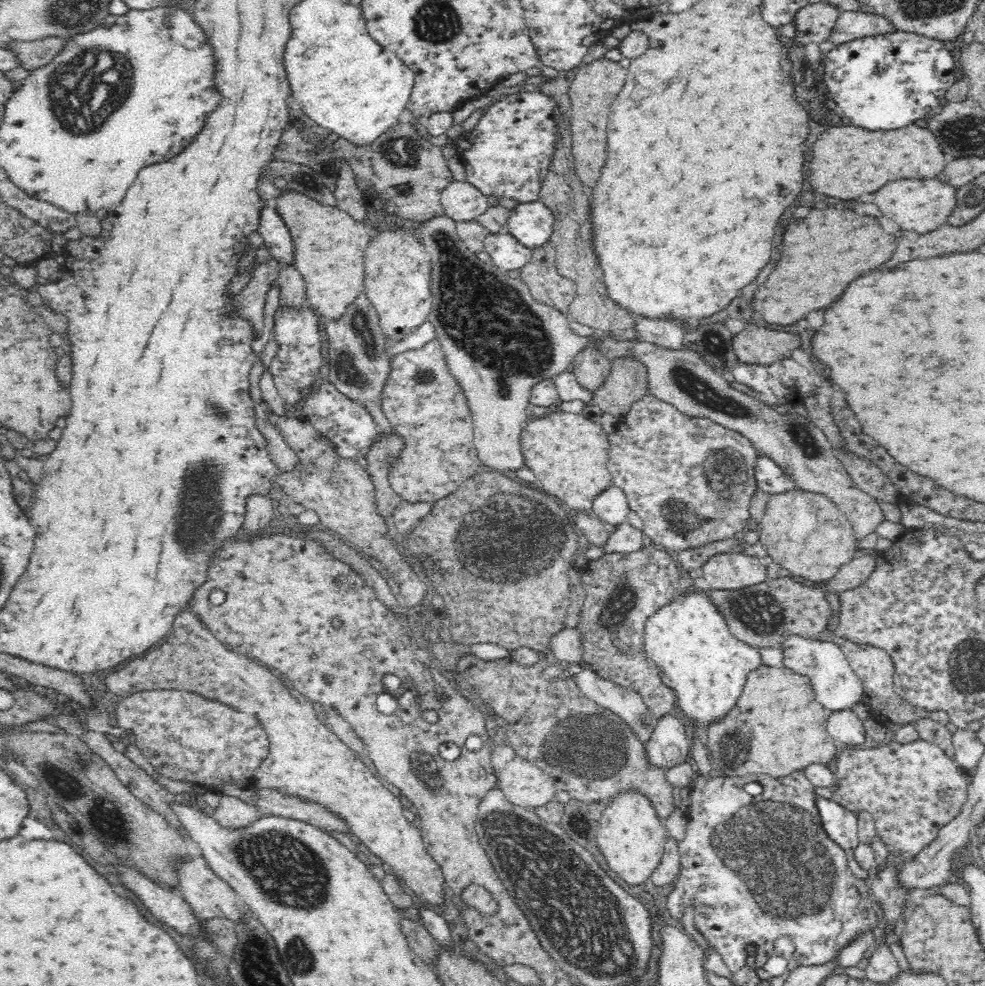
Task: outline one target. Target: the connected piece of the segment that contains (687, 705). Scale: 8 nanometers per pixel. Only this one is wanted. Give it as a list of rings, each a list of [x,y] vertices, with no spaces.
[[[694,586],[688,588],[684,594],[678,594],[666,604],[658,606],[646,618],[642,643],[645,647],[645,659],[651,661],[659,670],[661,681],[676,691],[678,705],[683,714],[700,723],[707,724],[724,716],[730,706],[738,700],[747,674],[762,663],[753,646],[731,633],[726,617],[714,605],[709,592],[699,591]]]

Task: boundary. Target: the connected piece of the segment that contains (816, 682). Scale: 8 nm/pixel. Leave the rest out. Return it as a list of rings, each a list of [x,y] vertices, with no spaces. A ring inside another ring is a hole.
[[[792,634],[782,642],[783,666],[808,677],[811,688],[818,694],[818,702],[830,710],[851,709],[863,700],[862,681],[854,673],[841,647],[830,641],[804,638]]]

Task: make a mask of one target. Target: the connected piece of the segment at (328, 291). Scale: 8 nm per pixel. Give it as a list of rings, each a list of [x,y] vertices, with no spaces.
[[[284,190],[270,204],[293,238],[296,250],[293,266],[304,282],[306,305],[326,318],[338,318],[346,304],[364,290],[363,251],[372,236],[371,227],[354,220],[337,206],[326,206],[297,190]]]

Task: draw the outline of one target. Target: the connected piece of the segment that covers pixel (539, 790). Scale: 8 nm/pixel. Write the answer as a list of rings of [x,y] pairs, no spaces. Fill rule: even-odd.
[[[510,745],[491,747],[491,765],[497,778],[497,787],[512,804],[533,809],[554,800],[557,791],[555,782],[534,763],[520,756]]]

